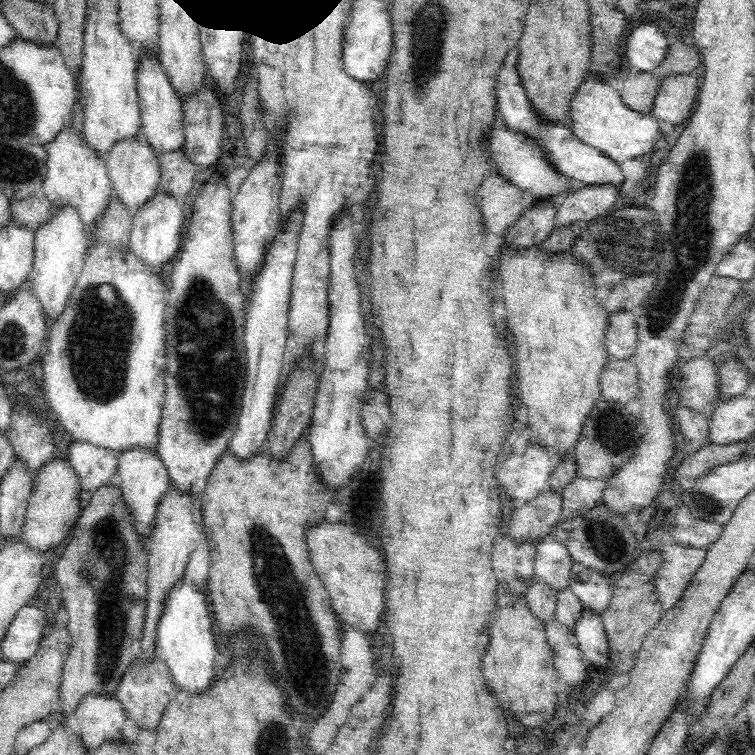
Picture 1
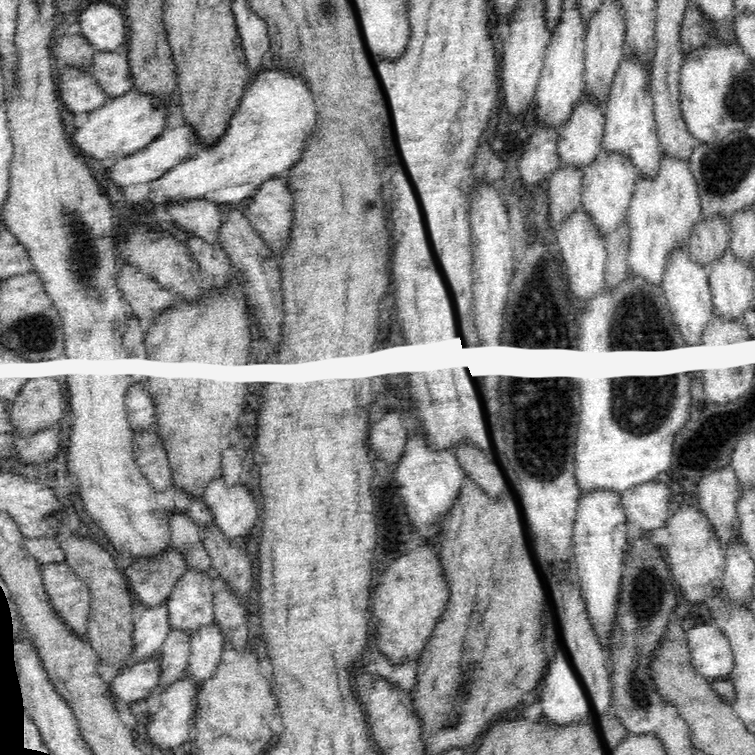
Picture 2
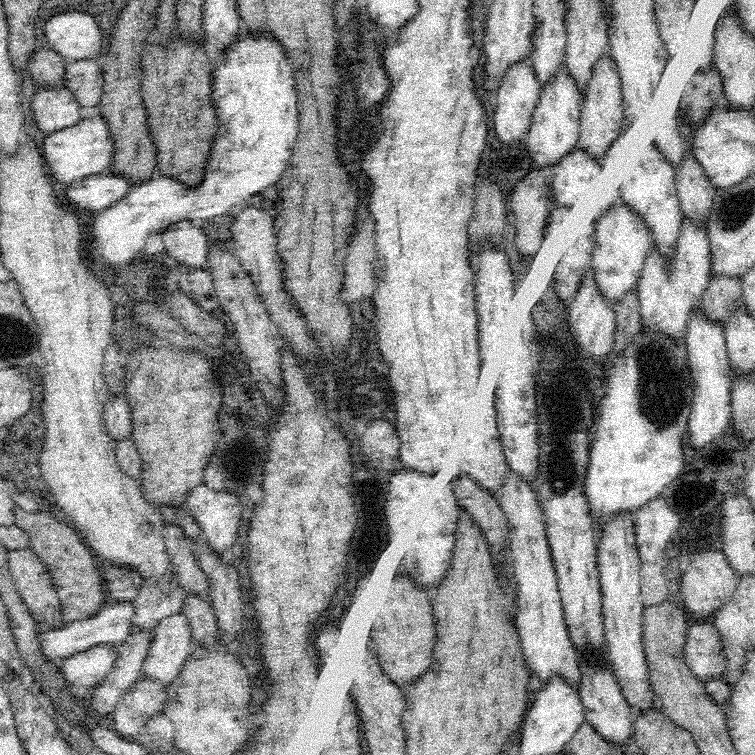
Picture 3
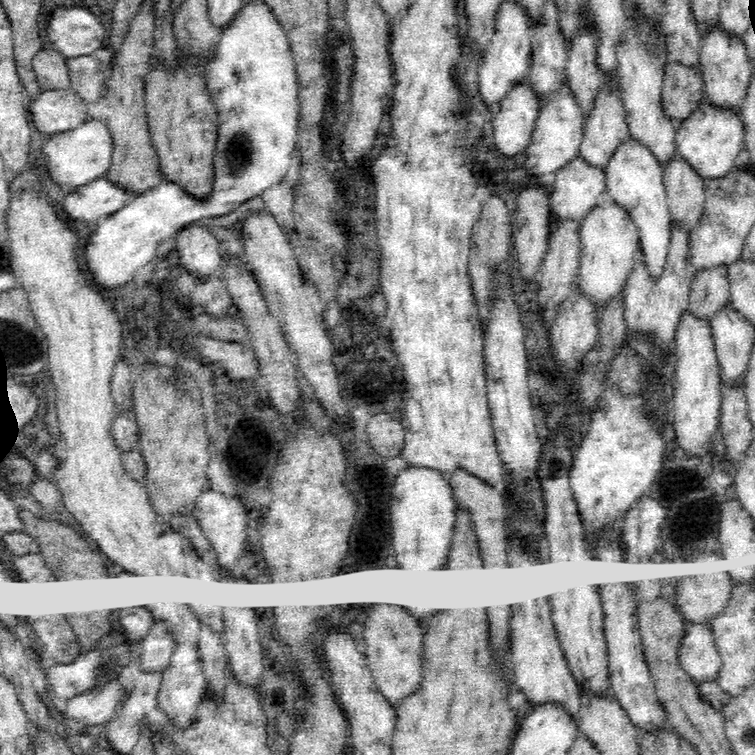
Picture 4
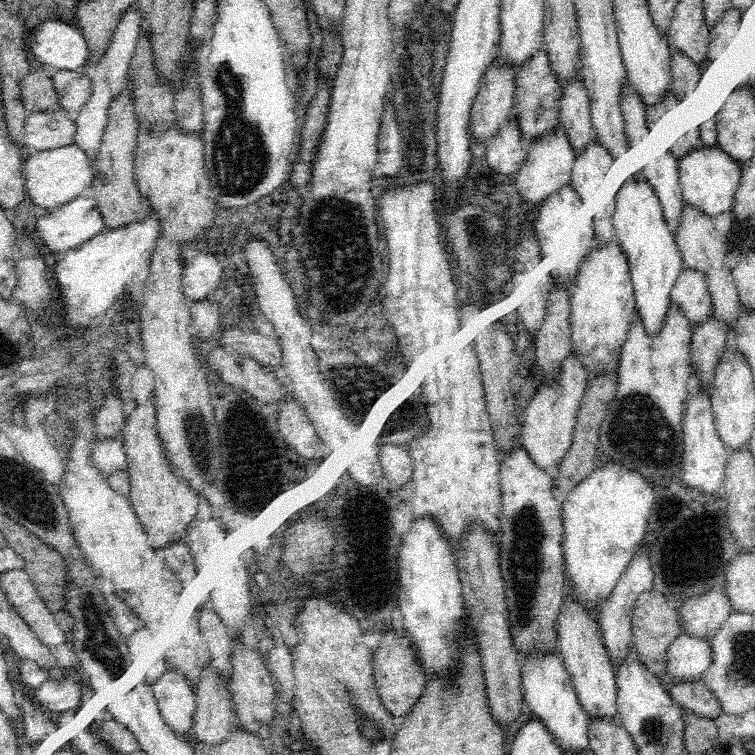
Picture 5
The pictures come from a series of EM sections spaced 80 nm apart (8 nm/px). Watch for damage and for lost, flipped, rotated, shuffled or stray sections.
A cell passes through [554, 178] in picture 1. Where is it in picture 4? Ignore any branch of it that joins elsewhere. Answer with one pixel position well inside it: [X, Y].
[253, 81]

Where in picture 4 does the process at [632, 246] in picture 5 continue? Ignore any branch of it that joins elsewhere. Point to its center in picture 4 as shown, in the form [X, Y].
[636, 179]

